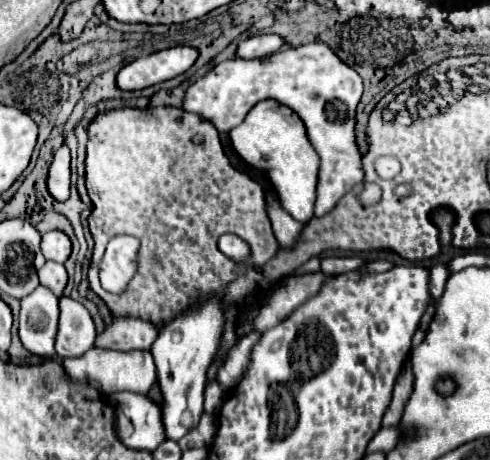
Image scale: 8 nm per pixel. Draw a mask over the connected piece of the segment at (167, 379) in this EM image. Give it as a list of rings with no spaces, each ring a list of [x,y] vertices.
[[[210,297],[198,307],[188,309],[178,315],[166,327],[160,329],[156,341],[152,343],[152,355],[158,367],[158,383],[164,395],[162,405],[162,421],[166,427],[168,439],[182,439],[188,431],[192,431],[200,415],[204,413],[204,389],[206,389],[206,369],[212,363],[216,349],[220,345],[220,337],[226,325],[226,313],[222,297]]]

